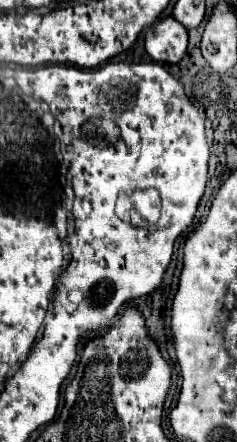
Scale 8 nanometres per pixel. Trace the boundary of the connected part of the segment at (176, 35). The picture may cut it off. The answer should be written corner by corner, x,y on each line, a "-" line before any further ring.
170,16
148,28
144,36
144,44
146,44
148,56
154,62
178,64
186,54
188,30

